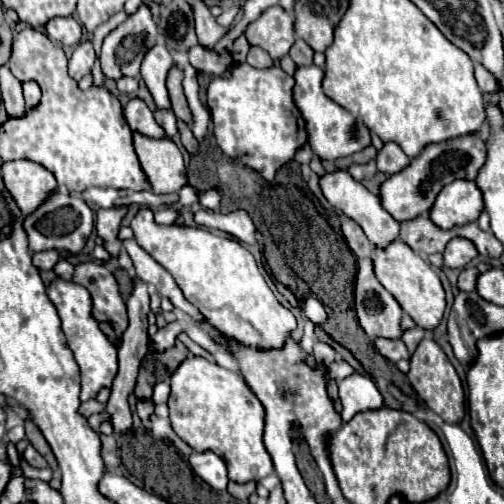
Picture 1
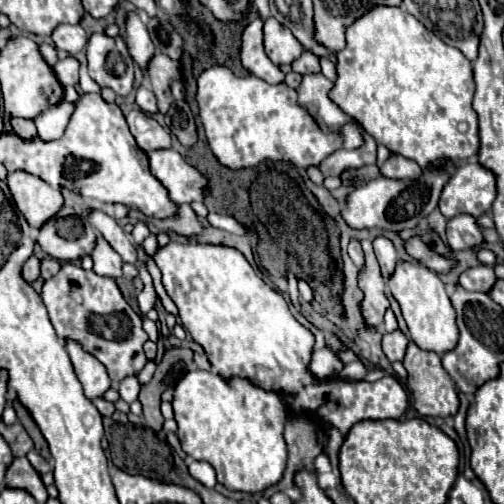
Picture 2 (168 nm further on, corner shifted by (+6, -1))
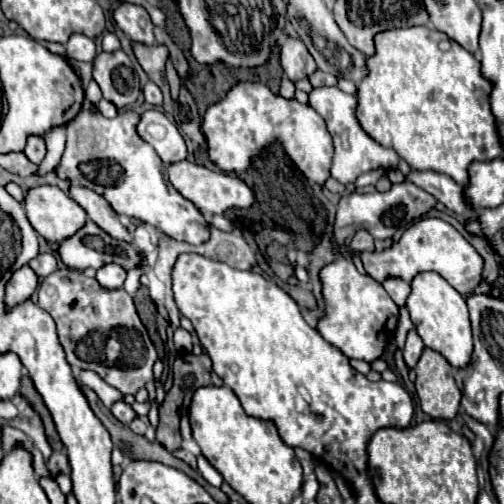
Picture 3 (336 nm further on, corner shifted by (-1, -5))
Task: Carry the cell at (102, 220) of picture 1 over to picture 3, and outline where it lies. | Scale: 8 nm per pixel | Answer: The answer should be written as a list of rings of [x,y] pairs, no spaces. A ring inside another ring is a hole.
[[[108,263],[108,265],[104,265],[104,267],[98,269],[96,279],[98,279],[98,283],[102,285],[102,289],[108,289],[108,291],[112,291],[112,289],[122,289],[122,283],[124,283],[124,279],[126,279],[126,271],[120,269],[120,265]]]

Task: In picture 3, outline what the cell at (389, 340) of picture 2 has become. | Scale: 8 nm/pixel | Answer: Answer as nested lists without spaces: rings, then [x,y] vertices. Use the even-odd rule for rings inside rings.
[[[410,329],[408,339],[406,339],[406,347],[404,347],[404,361],[408,367],[414,367],[422,355],[424,343],[420,339],[420,335],[416,333],[416,329]]]

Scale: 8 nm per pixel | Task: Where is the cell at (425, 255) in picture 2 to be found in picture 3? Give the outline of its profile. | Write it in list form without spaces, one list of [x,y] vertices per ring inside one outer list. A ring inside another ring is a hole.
[[[422,217],[402,233],[400,241],[380,251],[364,251],[360,253],[360,259],[364,263],[366,273],[380,283],[390,277],[400,277],[410,283],[418,273],[434,271],[442,275],[462,297],[470,297],[480,285],[484,267],[484,259],[480,257],[480,253],[450,223],[438,217]]]

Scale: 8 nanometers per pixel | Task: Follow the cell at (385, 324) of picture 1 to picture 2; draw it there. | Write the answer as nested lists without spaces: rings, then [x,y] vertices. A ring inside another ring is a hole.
[[[363,239],[361,245],[363,245],[363,251],[365,251],[365,265],[359,271],[359,279],[357,279],[359,289],[363,291],[363,299],[359,303],[359,309],[361,309],[365,323],[371,329],[379,329],[383,325],[385,311],[389,309],[389,299],[387,299],[387,293],[385,293],[385,279],[381,275],[379,263],[375,259],[371,241]]]

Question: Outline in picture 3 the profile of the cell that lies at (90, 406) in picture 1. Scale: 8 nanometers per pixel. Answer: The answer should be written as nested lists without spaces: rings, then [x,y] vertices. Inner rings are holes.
[[[118,401],[116,405],[112,405],[112,415],[118,419],[118,421],[122,421],[122,423],[130,423],[134,417],[136,417],[136,411],[132,409],[132,405],[128,405],[128,403],[124,403],[124,401]]]

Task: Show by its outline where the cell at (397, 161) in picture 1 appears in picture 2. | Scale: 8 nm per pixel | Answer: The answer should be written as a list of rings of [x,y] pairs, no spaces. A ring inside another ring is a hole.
[[[389,155],[389,159],[379,167],[379,171],[383,177],[391,179],[413,179],[421,175],[421,167],[401,155]]]

